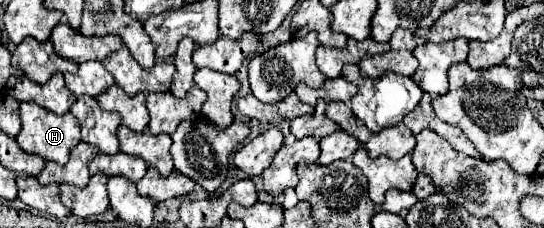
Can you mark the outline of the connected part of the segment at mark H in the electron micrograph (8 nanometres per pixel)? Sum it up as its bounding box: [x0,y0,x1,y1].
[17,102,81,164]

